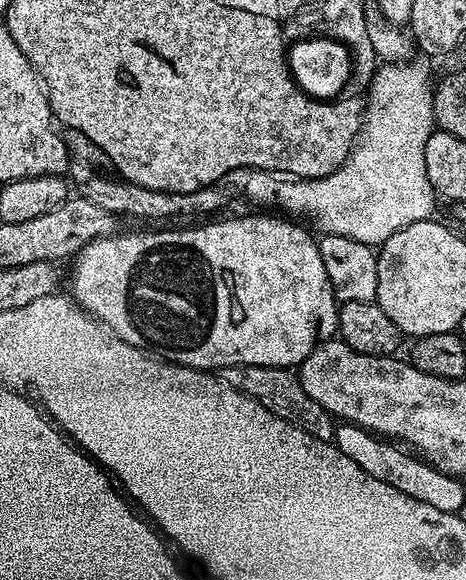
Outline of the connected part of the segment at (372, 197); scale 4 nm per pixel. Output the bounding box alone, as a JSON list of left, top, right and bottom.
[243,63,438,247]

